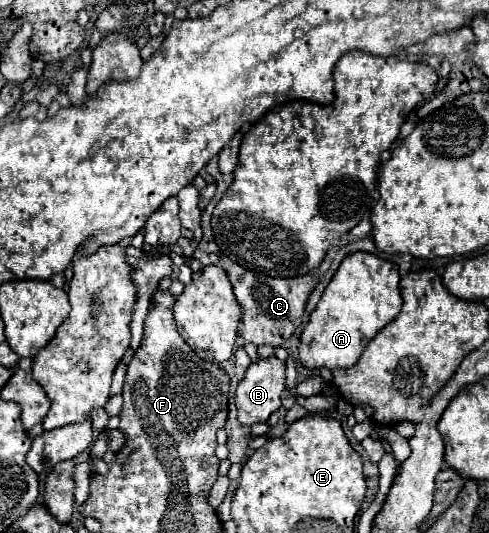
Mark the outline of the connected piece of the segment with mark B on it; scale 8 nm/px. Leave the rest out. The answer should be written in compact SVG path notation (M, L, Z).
M277 357L259 359L249 365L247 377L237 385L235 391L235 405L237 405L237 421L241 425L253 425L253 423L265 423L271 413L275 413L281 407L281 393L285 391L285 363Z

